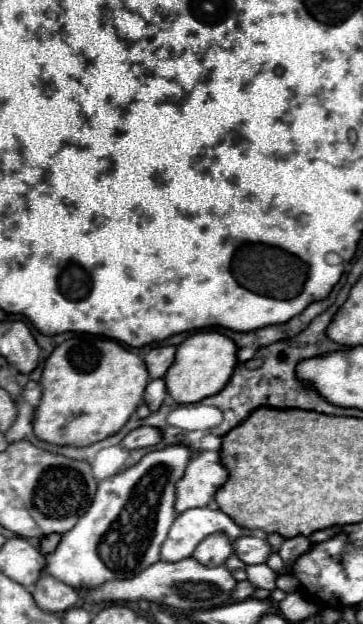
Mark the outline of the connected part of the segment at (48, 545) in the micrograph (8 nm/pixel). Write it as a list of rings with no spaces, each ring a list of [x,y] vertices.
[[[53,533],[53,535],[47,535],[47,537],[43,537],[43,539],[41,539],[41,543],[39,543],[39,551],[41,551],[43,555],[51,553],[51,551],[53,551],[53,549],[57,547],[59,539],[61,539],[61,535],[57,535],[57,533]]]

